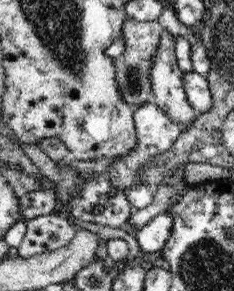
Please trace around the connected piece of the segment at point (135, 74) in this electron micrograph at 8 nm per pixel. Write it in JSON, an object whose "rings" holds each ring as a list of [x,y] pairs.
{"rings":[[[127,18],[121,28],[125,40],[124,52],[113,60],[117,89],[125,103],[137,108],[143,103],[153,103],[152,86],[150,81],[152,58],[162,35],[161,23],[157,21],[139,22]]]}

